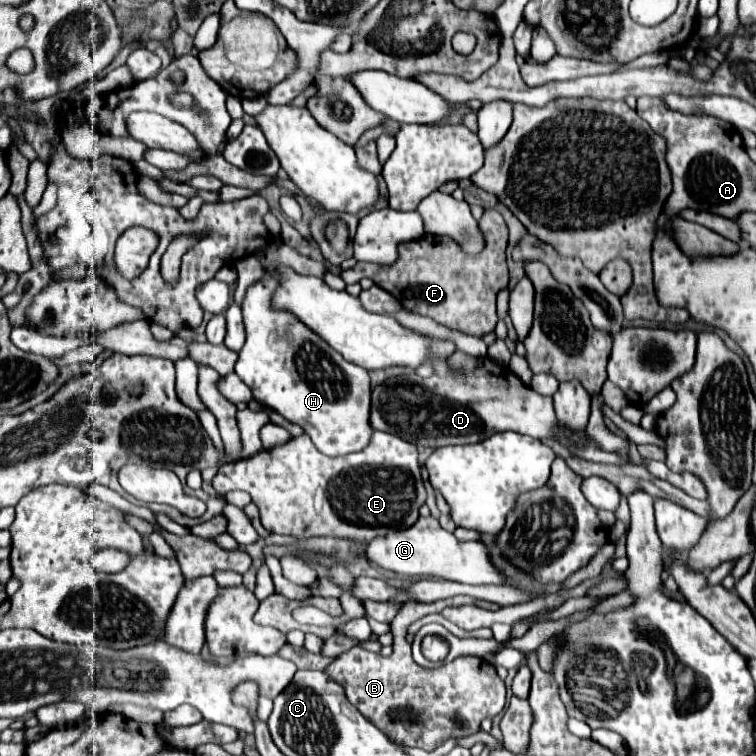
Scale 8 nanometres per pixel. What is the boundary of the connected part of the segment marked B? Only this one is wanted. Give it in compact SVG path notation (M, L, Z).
M452 596L430 604L406 602L400 614L392 621L392 656L384 658L382 654L374 654L356 646L326 666L324 672L344 688L346 698L354 704L354 708L360 710L360 714L378 726L384 734L388 734L392 742L404 746L424 746L424 732L440 728L446 728L446 740L470 736L480 732L480 722L484 718L494 718L502 712L506 688L494 666L490 666L486 660L476 656L462 656L434 670L422 668L412 660L410 644L406 642L406 628L426 615L438 614L448 606L462 604L476 604L478 608L486 608L486 600L478 600L474 596Z

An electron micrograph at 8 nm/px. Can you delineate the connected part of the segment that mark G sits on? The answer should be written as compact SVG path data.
M418 518L418 522L406 530L392 530L382 538L374 538L364 548L364 558L384 570L400 576L442 578L464 584L500 584L504 578L490 564L488 550L480 542L458 542L452 532L446 532L436 518Z

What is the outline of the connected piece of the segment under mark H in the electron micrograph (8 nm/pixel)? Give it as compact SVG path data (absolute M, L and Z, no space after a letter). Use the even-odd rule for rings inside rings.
M264 276L260 282L248 288L248 294L242 302L246 342L236 362L236 374L252 390L254 400L262 402L270 410L276 410L286 420L302 426L302 430L312 438L314 446L322 454L346 456L352 452L360 452L364 446L370 444L370 434L374 432L370 426L370 376L368 372L358 364L346 362L342 354L330 348L322 338L318 338L310 328L306 328L292 314L276 312L270 304L274 288L276 288L276 280L268 276Z

